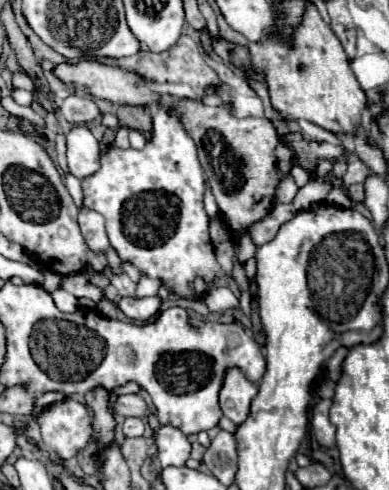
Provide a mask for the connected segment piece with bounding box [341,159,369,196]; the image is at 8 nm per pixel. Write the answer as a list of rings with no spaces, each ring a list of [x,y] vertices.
[[[353,160],[348,162],[348,168],[346,175],[343,179],[343,184],[341,184],[341,190],[343,190],[343,194],[347,194],[349,196],[349,188],[350,184],[353,180],[365,180],[368,176],[369,169],[361,160]]]

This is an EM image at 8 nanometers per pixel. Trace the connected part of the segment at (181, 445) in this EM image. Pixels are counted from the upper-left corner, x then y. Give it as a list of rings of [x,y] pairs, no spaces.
[[[169,425],[161,426],[157,432],[156,440],[157,458],[163,464],[163,468],[183,466],[187,462],[191,444],[181,430]]]

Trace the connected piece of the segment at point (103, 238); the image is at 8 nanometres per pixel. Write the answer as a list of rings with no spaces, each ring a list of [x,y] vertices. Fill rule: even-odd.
[[[81,208],[79,226],[81,226],[81,234],[83,234],[87,246],[95,254],[103,254],[109,250],[109,238],[105,232],[105,222],[103,222],[101,214],[95,214],[93,210]]]

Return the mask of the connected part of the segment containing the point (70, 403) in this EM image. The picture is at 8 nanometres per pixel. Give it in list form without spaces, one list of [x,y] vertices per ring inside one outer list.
[[[73,398],[49,406],[37,418],[43,442],[59,458],[73,458],[91,438],[91,414],[87,406]]]

